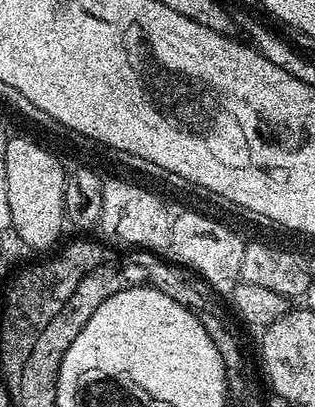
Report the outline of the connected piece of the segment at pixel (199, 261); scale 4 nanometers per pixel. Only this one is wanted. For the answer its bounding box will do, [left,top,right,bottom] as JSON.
[170,210,244,287]

